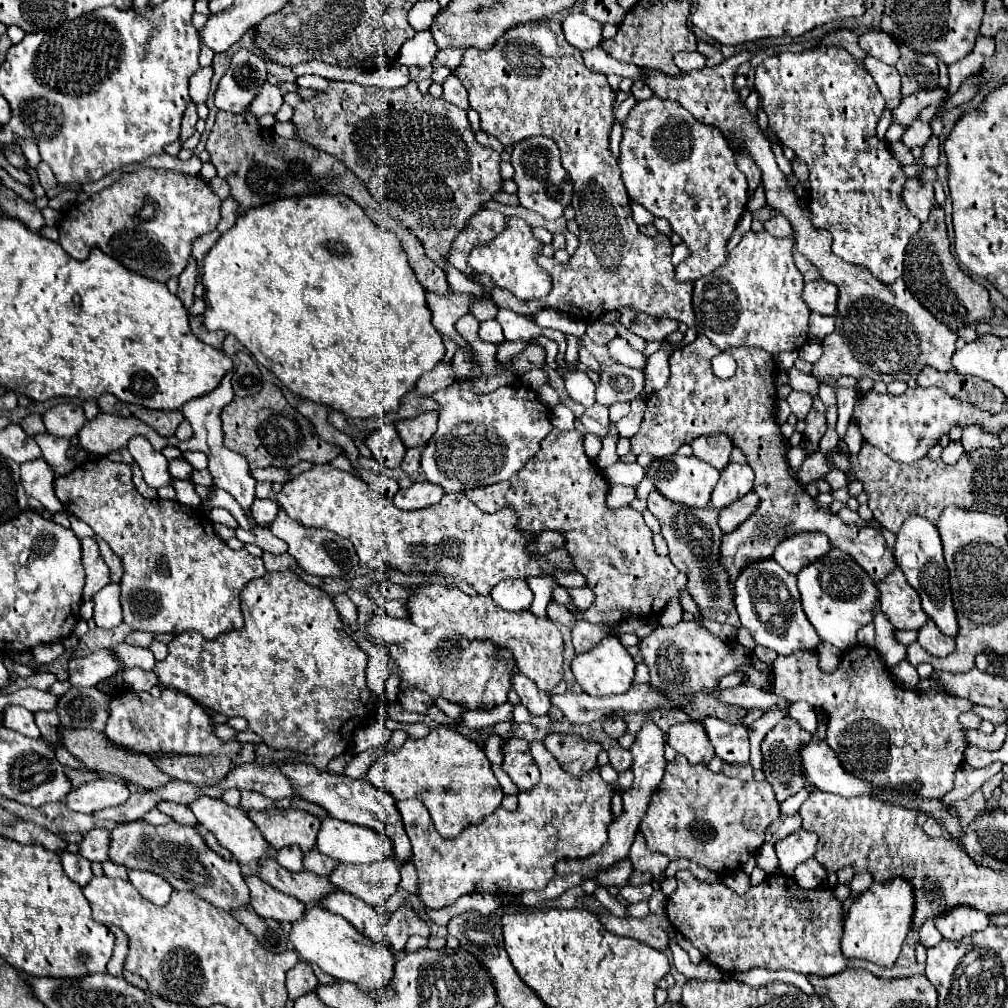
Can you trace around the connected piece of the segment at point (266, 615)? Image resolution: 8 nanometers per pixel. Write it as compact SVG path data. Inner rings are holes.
M292 569L252 579L244 587L240 603L244 613L244 627L240 631L224 633L214 641L206 641L198 633L177 635L168 645L168 657L154 665L154 673L160 685L186 693L214 713L248 719L250 729L264 737L266 745L300 751L304 755L300 761L324 771L334 757L348 749L352 733L368 717L368 709L379 714L378 697L366 687L368 657L344 633L332 597L322 589L306 585Z

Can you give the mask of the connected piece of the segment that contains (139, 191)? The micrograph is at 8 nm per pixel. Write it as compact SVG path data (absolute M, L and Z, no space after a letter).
M152 167L122 173L118 181L94 193L90 201L86 207L68 213L68 217L74 219L72 223L60 221L60 245L64 251L82 261L90 249L98 247L126 269L160 283L182 275L184 267L188 267L192 241L216 229L222 203L212 187L198 175Z

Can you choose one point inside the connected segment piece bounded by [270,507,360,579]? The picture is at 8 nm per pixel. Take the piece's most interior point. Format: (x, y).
(319, 552)

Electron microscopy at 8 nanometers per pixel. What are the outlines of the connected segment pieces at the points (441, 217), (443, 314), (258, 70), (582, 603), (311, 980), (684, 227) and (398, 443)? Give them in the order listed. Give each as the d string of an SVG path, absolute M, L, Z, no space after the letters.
M302 75L296 79L296 83L300 87L320 91L318 97L294 107L292 123L298 127L300 141L334 155L350 171L354 171L366 183L370 193L382 203L382 207L400 219L422 241L426 255L442 267L442 259L448 255L452 239L464 229L468 217L478 211L484 201L490 201L496 191L500 191L502 183L500 155L474 139L466 111L448 101L446 107L442 101L438 111L432 111L432 107L426 109L416 81L410 81L400 89L382 89L332 81L320 75Z
M426 291L426 301L428 301L428 309L432 311L432 325L438 329L440 335L452 339L458 349L464 349L470 353L470 363L474 363L474 351L472 345L460 337L460 333L456 331L454 323L458 321L458 317L468 313L468 303L474 303L476 297L470 293L452 293L452 295L432 295L432 291Z
M240 49L232 55L228 73L218 83L214 93L216 107L228 113L246 111L266 79L266 59L250 49Z
M588 587L567 588L568 593L572 597L576 608L583 611L583 607L589 607L595 599L595 595Z
M300 961L296 967L288 971L288 993L290 999L298 999L310 991L314 991L318 985L318 979L312 971L312 967L304 961Z
M658 97L638 101L626 115L622 127L624 133L618 163L624 185L628 189L628 197L644 205L654 217L664 217L692 253L690 259L676 267L676 279L696 281L712 273L726 261L726 243L748 201L748 181L744 179L744 173L738 171L728 141L724 139L724 135L720 135L720 129L698 123L698 119L694 119L684 107L680 107L680 103Z
M382 425L380 429L372 431L364 443L372 455L388 469L396 469L406 453L406 447L394 425Z

